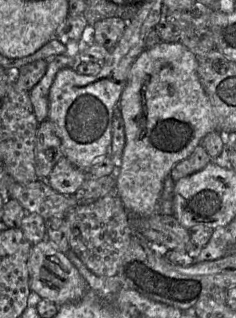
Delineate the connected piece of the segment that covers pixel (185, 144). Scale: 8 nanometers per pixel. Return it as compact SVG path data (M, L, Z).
M161 41L153 48L144 49L130 69L128 81L119 100L119 107L124 122L126 140L121 166L116 170L115 174L116 191L130 215L134 217L148 217L160 213L160 199L164 181L169 176L175 164L189 157L208 133L219 130L216 114L198 76L198 58L193 52L180 43L166 43Z

